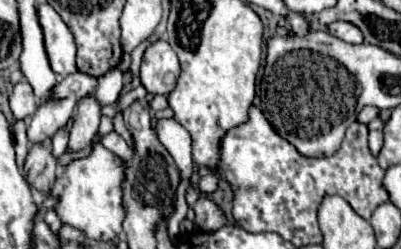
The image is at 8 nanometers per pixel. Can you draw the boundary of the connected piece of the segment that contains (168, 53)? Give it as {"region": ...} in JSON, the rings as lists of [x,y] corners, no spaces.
{"region":[[[164,40],[152,42],[140,66],[140,80],[148,94],[168,96],[170,90],[174,90],[174,86],[178,84],[178,74],[180,62],[170,44]]]}

